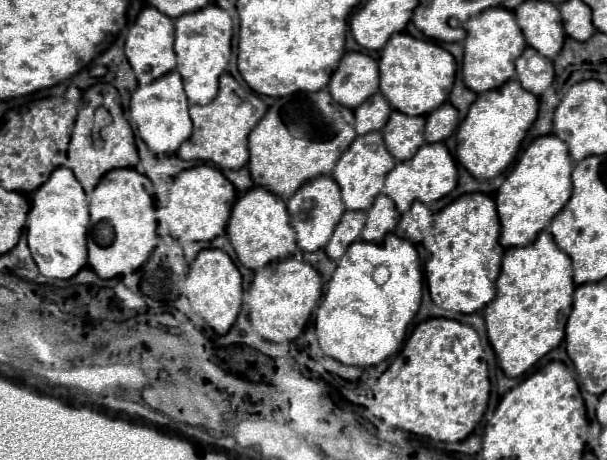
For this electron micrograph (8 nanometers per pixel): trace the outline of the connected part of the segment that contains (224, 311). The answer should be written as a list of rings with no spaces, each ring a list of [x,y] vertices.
[[[202,249],[194,263],[190,265],[190,273],[186,277],[184,295],[188,297],[194,311],[218,333],[226,335],[226,331],[234,325],[242,305],[242,275],[236,269],[234,261],[220,249]]]

